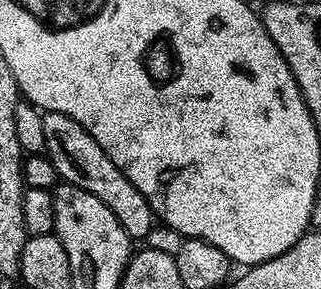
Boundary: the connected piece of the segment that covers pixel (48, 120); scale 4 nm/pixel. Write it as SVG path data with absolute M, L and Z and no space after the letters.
M47 110L42 115L42 123L46 141L44 154L45 157L50 157L55 172L62 177L59 179L76 188L84 188L84 192L92 192L92 196L104 200L112 216L120 220L120 228L124 228L131 240L145 240L156 225L156 215L140 188L136 188L136 184L132 184L132 180L128 180L128 176L124 176L124 172L116 168L116 164L112 164L106 150L100 148L100 144L96 144L96 140L92 140L89 132L80 128L80 124L72 120L72 116Z

